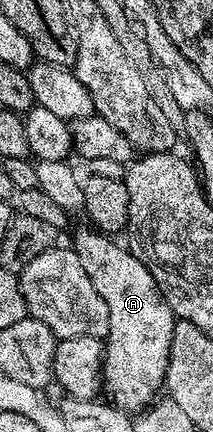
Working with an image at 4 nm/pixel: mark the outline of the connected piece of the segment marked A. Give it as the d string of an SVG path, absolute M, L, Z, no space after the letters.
M93 227L79 229L75 233L73 248L80 256L81 264L89 275L89 280L97 289L97 293L104 297L109 307L109 329L105 338L105 352L103 355L102 388L111 392L110 400L122 410L140 411L148 408L156 400L158 389L164 388L167 368L170 359L170 340L177 320L175 312L163 297L157 287L153 275L149 275L149 267L133 255L126 244L119 245L114 236L97 231Z

